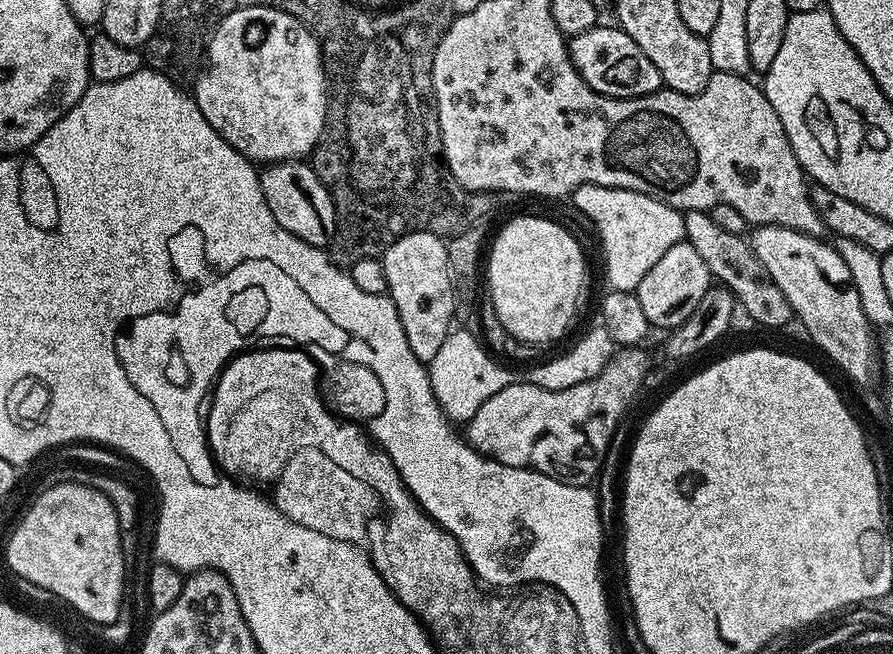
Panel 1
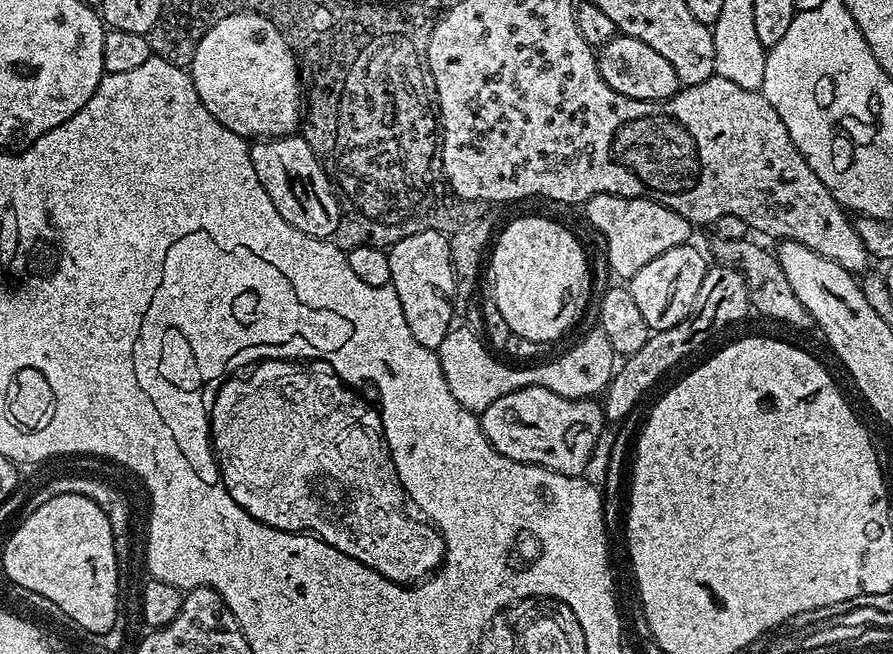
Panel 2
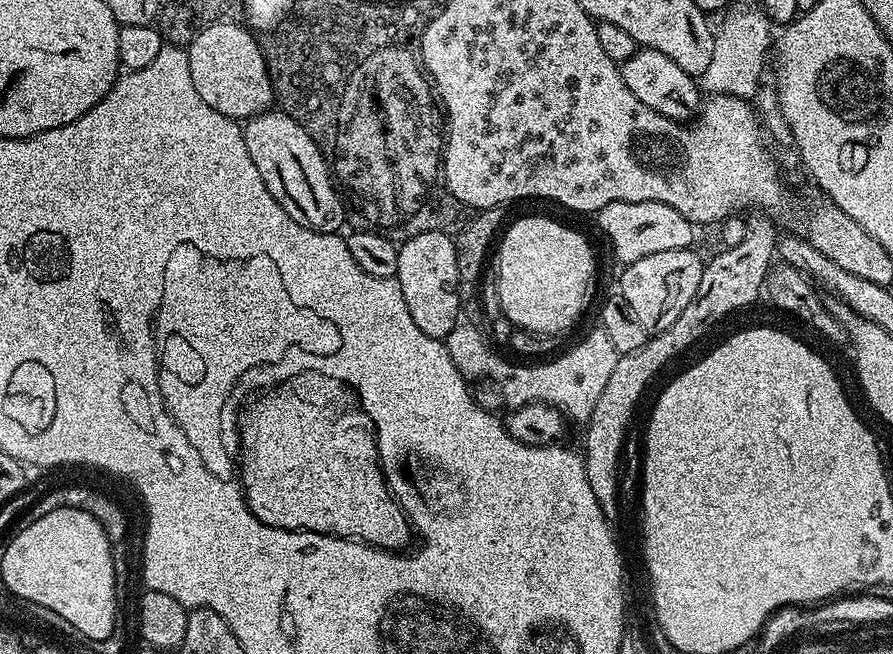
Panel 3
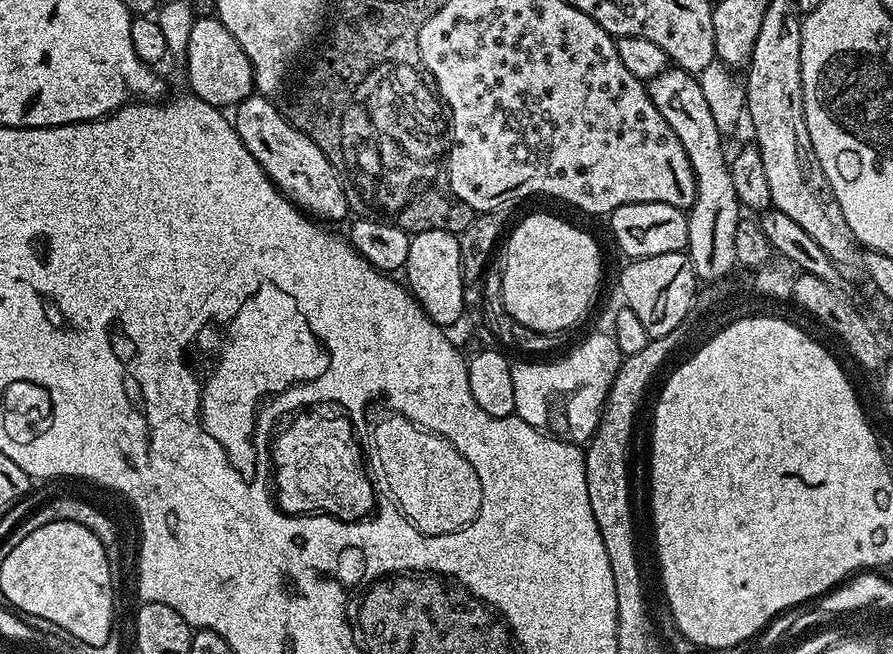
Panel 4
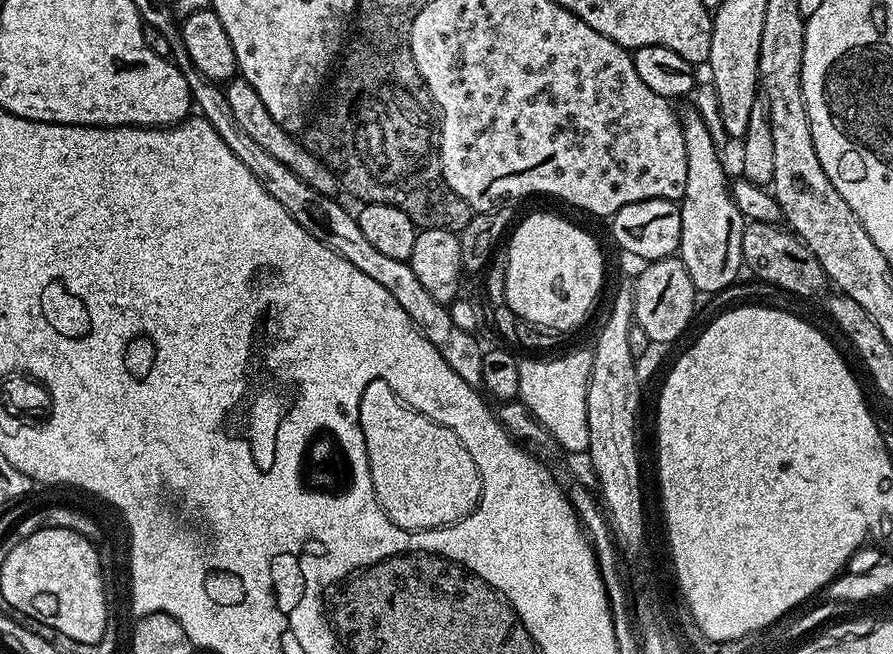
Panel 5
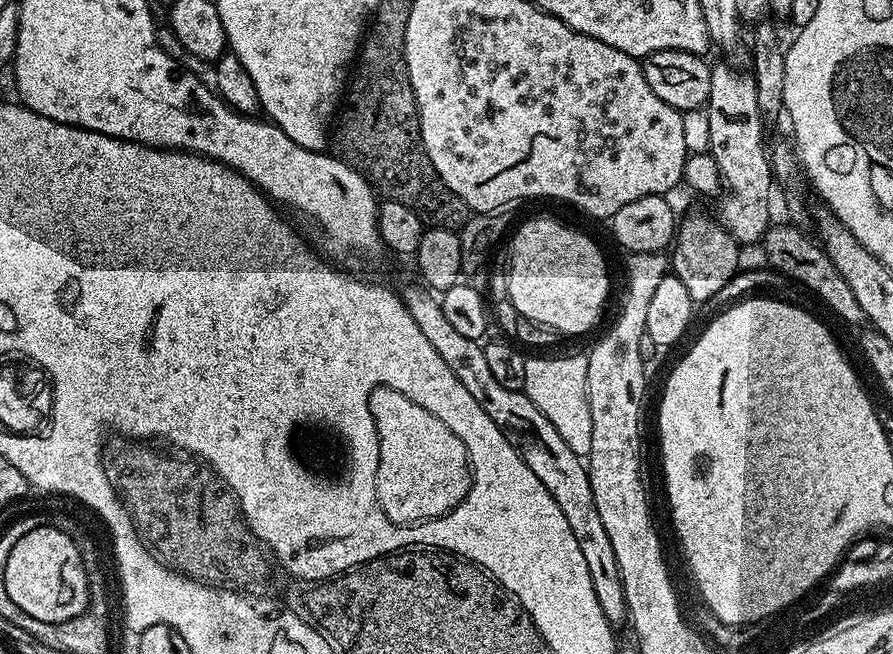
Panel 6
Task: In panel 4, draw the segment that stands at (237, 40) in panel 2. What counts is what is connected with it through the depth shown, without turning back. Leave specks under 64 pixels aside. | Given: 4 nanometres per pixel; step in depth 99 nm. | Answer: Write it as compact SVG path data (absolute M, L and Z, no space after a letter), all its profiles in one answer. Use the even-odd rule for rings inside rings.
M201 15L190 30L190 42L186 53L188 84L192 87L189 89L191 95L202 98L202 102L221 110L228 110L253 95L252 67L250 58L246 58L246 50L238 46L234 34L226 30L221 20L209 16Z

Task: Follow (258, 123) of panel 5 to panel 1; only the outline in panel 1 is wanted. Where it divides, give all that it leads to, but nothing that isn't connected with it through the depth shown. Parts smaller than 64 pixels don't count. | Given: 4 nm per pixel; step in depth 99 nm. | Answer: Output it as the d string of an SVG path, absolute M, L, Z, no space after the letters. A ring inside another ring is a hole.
M283 160L281 164L269 164L260 172L262 194L274 222L282 230L290 230L294 238L302 238L315 248L327 249L336 232L336 211L328 187L318 178L311 163L298 160Z

